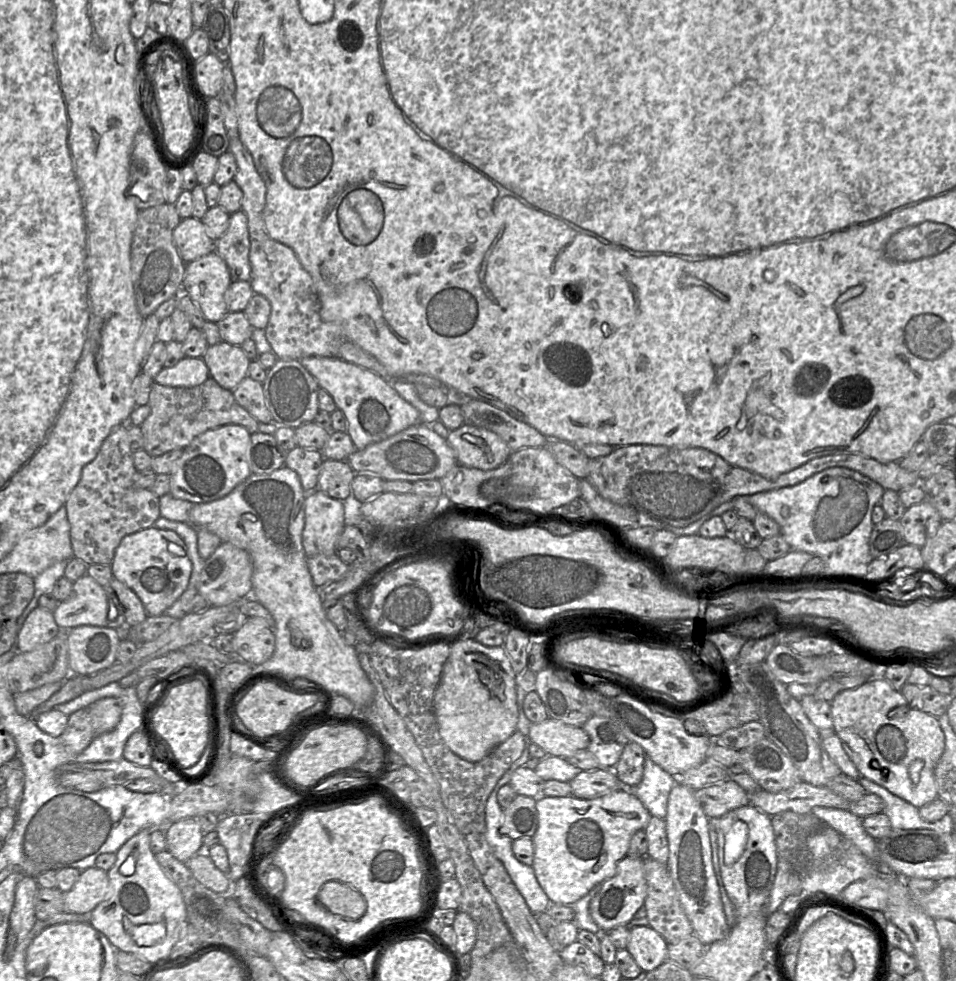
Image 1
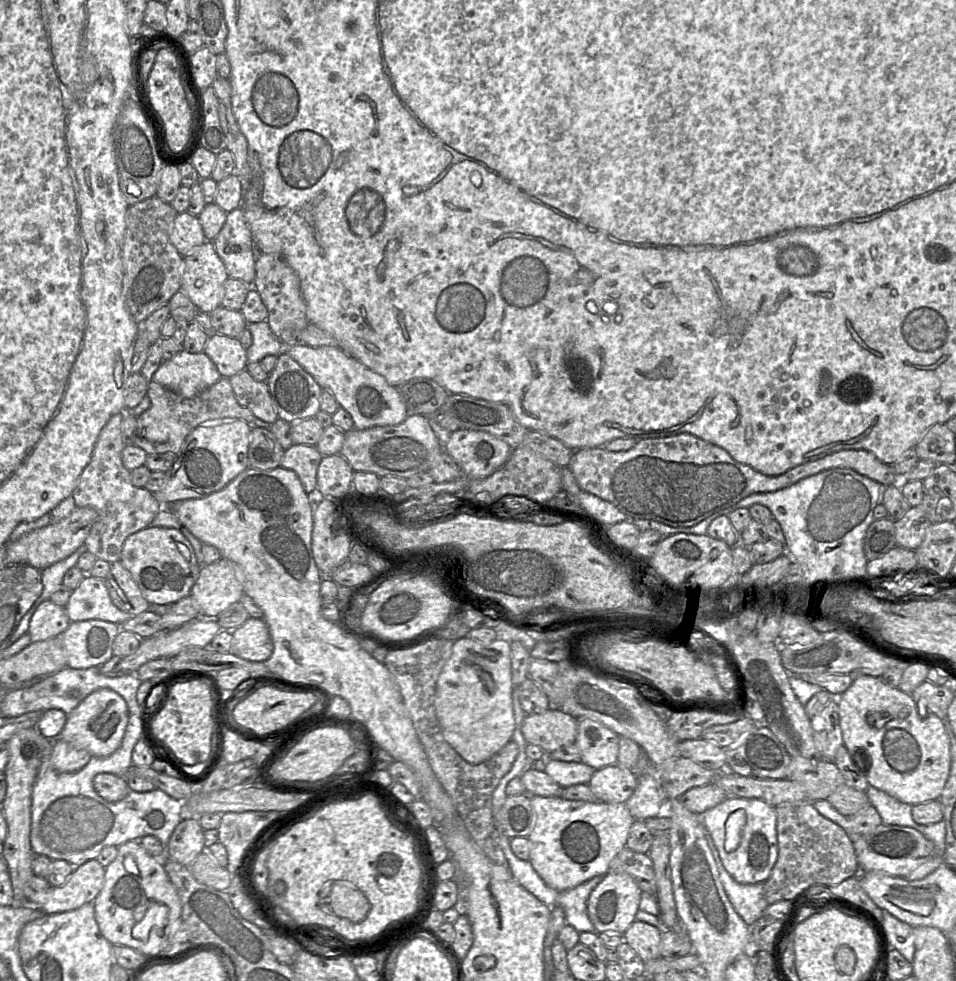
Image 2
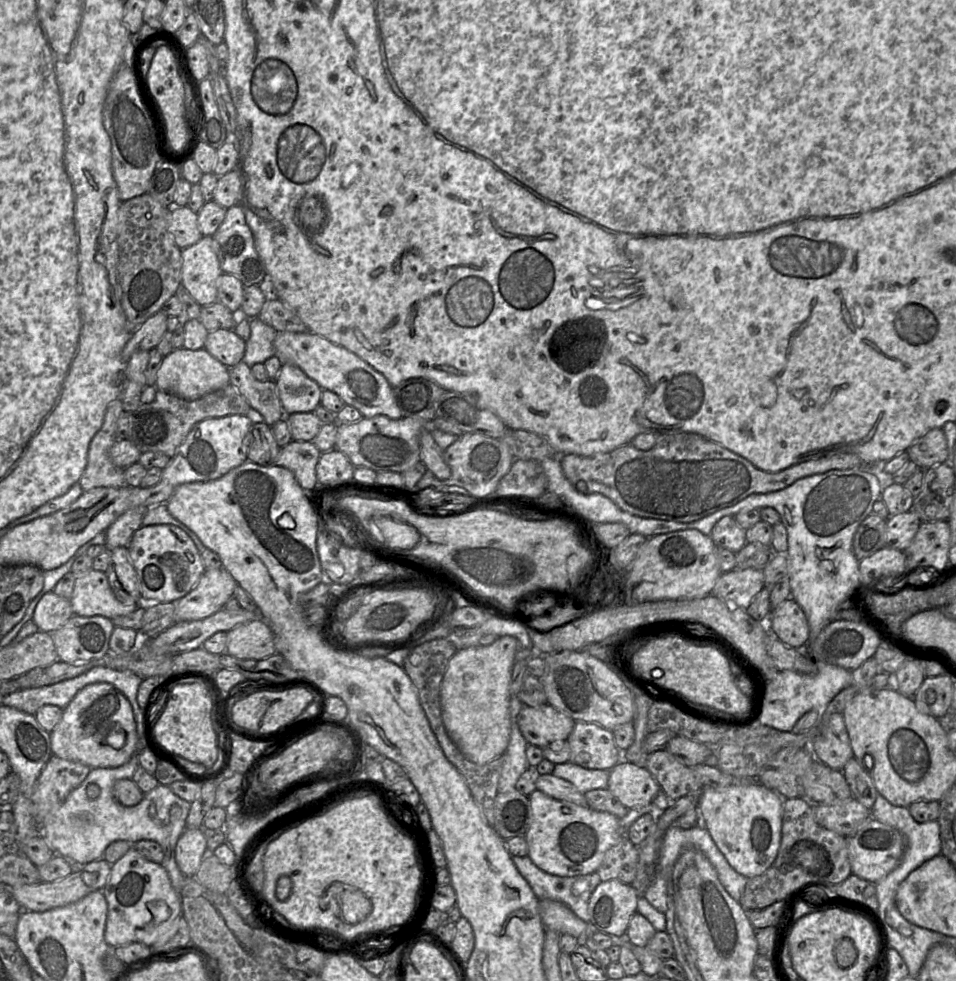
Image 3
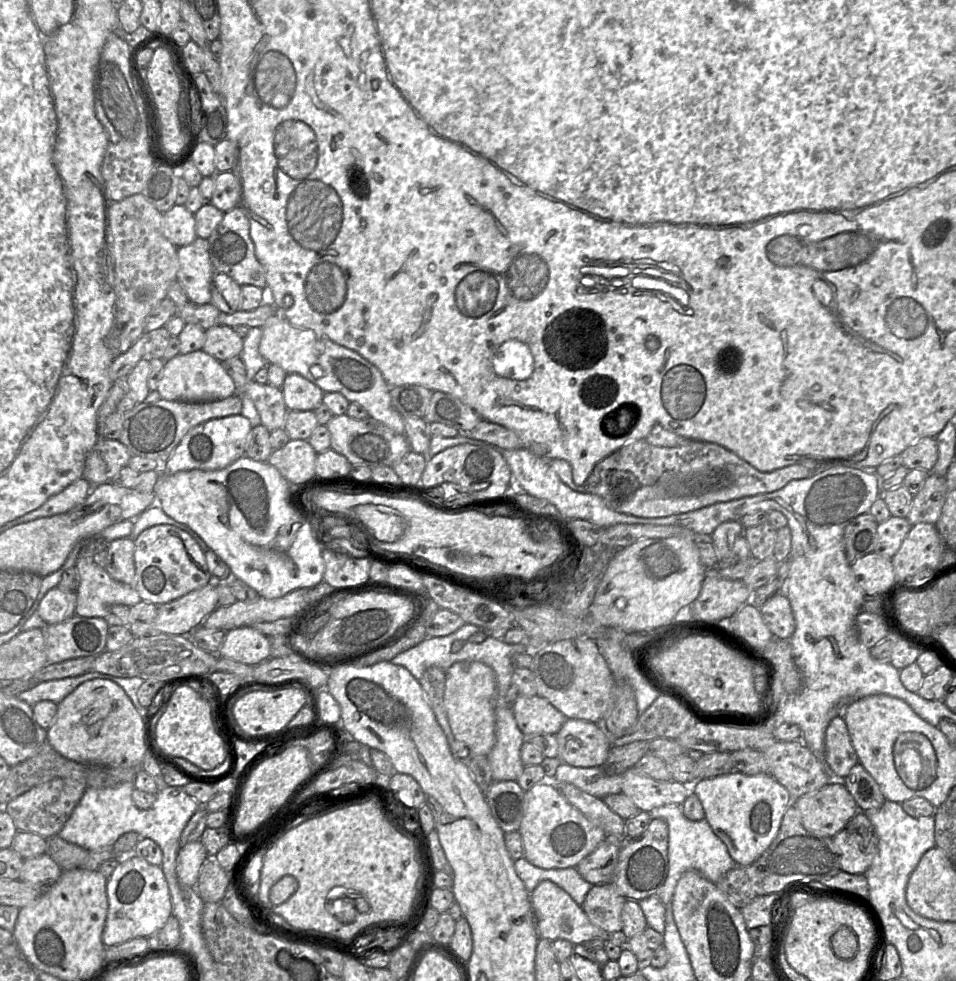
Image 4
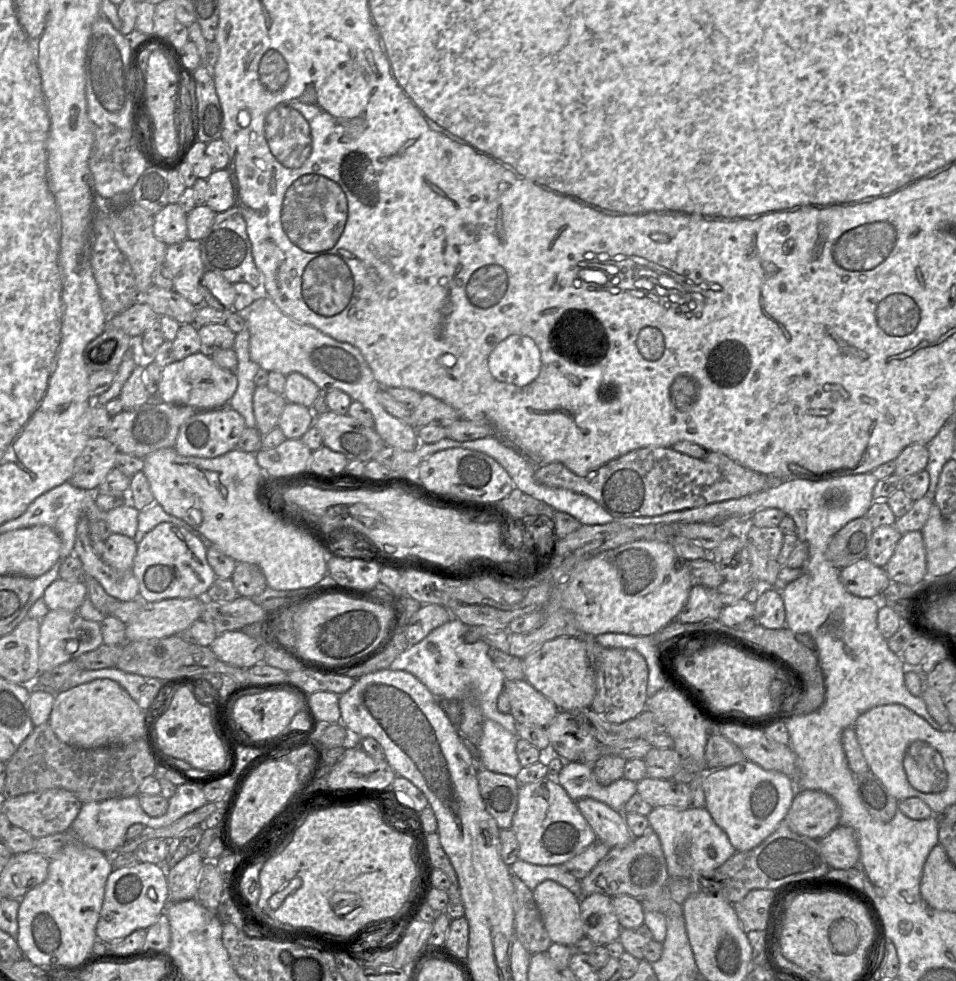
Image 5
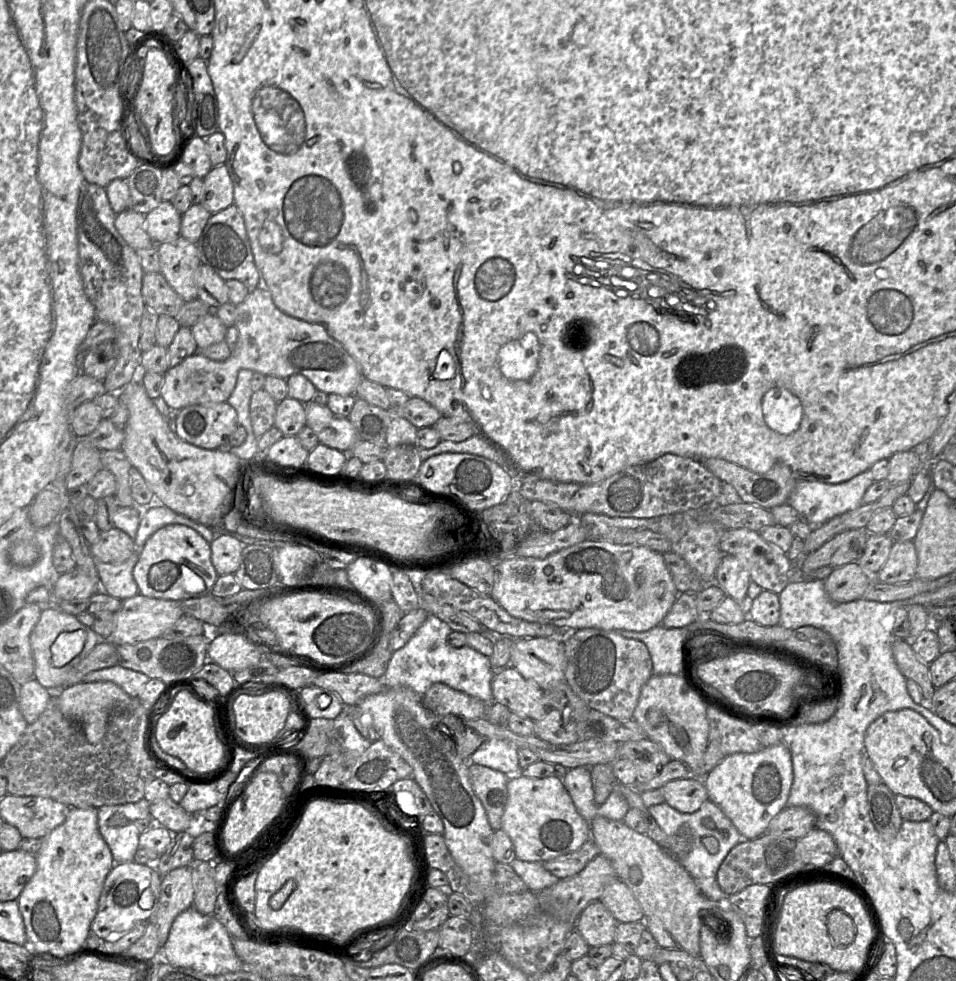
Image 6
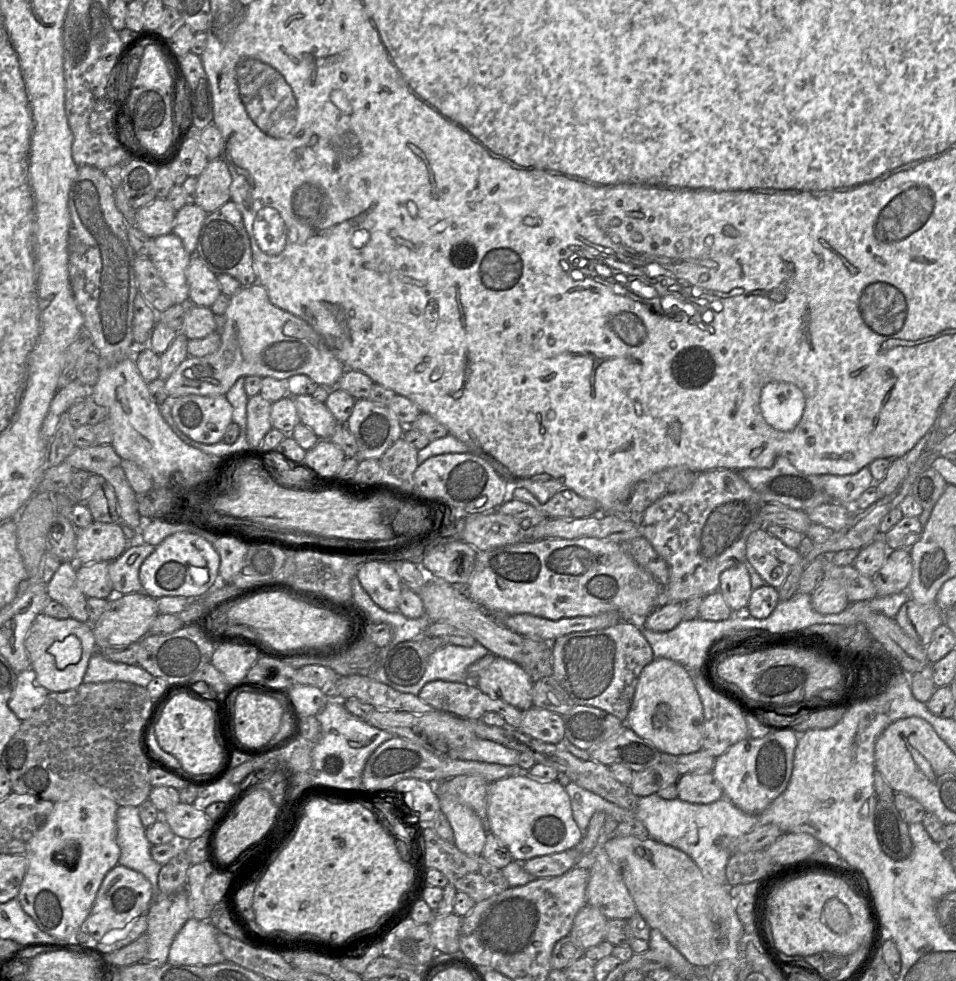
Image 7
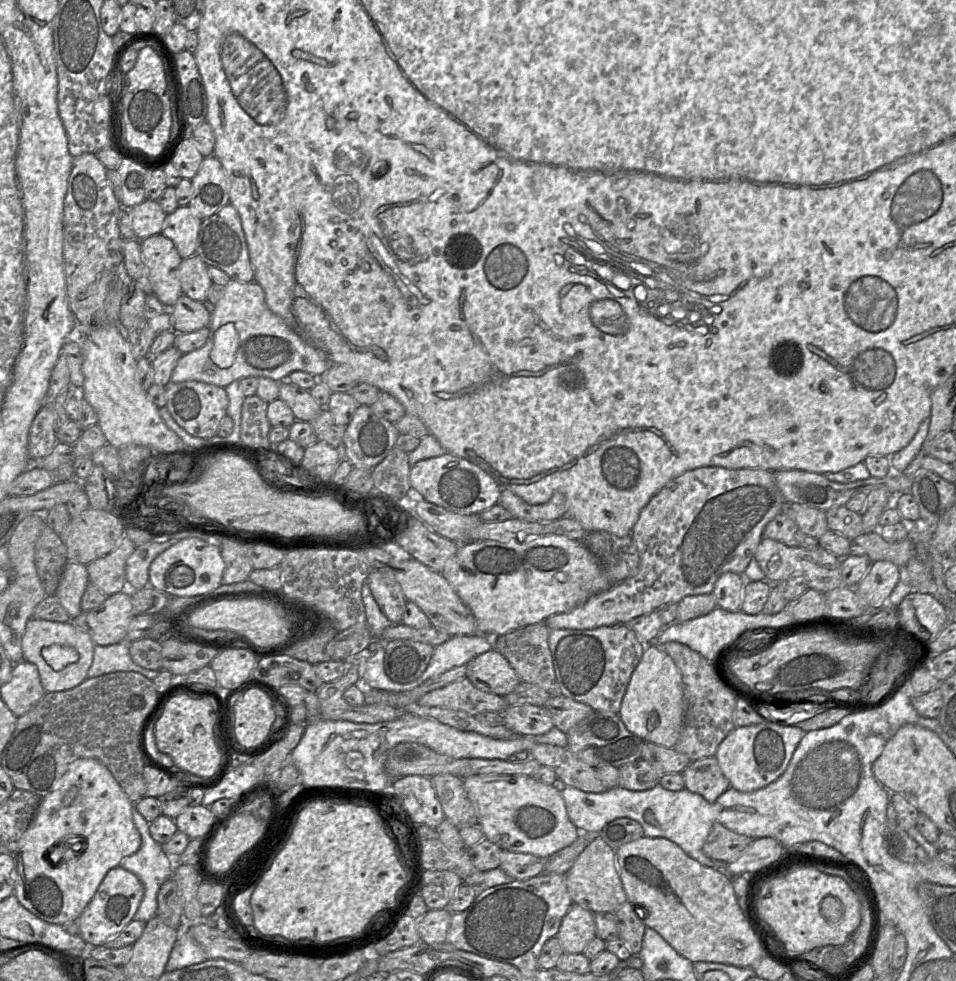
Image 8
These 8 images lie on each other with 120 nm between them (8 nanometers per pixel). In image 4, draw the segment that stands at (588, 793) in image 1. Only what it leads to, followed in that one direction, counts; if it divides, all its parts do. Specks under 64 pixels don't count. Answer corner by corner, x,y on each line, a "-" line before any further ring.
634,767
629,768
622,774
622,792
632,800
640,811
650,810
665,805
681,805
687,796
693,792
688,791
680,782
658,781
636,771

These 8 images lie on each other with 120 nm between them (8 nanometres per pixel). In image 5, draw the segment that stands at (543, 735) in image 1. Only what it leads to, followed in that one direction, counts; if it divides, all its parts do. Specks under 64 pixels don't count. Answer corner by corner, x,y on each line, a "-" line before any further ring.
506,680
503,691
510,701
510,713
517,723
546,728
557,716
556,705
524,680

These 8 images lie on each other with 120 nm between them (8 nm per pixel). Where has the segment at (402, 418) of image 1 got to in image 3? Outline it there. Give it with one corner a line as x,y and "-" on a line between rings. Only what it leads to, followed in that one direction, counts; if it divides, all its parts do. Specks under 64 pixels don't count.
278,332
274,340
275,356
282,362
298,366
322,390
336,393
347,405
353,406
363,418
383,415
400,419
403,414
387,379
353,352
336,345
320,335
304,332

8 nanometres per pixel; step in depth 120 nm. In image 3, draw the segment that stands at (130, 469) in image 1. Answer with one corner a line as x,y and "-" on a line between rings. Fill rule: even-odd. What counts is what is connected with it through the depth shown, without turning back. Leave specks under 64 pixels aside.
121,398
114,400
107,408
103,425
91,441
88,462
78,482
83,492
97,487
127,486
124,469
117,467
110,457
110,449
117,441
117,420
123,411
-
136,507
120,515
105,531
105,548
128,547
136,530
142,526
147,507

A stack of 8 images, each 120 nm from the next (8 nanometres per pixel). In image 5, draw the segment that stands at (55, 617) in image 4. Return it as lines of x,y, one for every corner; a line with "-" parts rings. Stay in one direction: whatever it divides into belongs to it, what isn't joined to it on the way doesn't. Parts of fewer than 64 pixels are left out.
56,579
45,590
43,599
49,610
77,612
87,598
87,588
82,580

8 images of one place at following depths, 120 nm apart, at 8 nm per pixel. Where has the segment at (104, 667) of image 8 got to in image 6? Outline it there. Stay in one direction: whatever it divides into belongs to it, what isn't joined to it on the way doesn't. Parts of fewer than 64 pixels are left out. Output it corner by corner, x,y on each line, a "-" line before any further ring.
117,664
88,673
82,682
113,682
132,698
139,698
149,680
150,678
144,673

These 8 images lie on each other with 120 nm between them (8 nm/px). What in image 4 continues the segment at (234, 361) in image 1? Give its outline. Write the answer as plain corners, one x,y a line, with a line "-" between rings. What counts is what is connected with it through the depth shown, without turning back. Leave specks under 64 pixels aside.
217,324
206,330
203,351
220,362
240,356
243,350
243,338
232,327

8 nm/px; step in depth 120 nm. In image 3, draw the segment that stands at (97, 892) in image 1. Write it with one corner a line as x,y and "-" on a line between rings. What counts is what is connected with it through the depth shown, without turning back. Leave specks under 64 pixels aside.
103,858
88,864
73,864
73,872
63,879
12,887
11,893
23,910
45,912
77,902
94,891
102,890
110,877
111,867
112,865

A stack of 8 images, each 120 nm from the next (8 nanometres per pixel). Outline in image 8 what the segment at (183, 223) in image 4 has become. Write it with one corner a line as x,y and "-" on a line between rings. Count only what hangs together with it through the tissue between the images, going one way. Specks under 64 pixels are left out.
144,200
142,203
129,209
131,226
137,239
161,234
167,213
156,200

